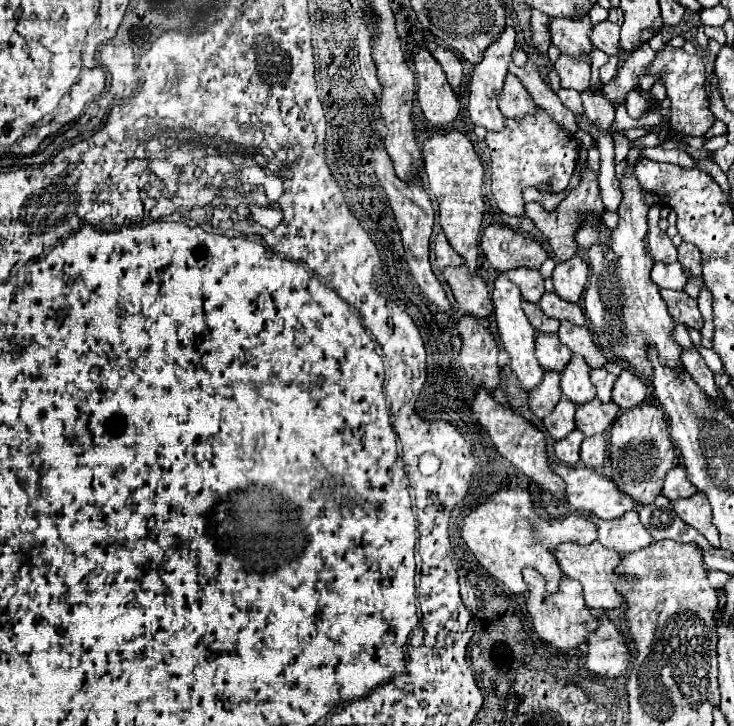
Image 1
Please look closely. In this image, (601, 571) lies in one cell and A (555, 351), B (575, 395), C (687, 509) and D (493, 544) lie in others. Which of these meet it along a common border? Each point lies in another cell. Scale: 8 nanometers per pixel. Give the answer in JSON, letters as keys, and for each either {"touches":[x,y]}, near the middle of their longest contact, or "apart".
{"A":"apart","B":"apart","C":"apart","D":{"touches":[565,542]}}

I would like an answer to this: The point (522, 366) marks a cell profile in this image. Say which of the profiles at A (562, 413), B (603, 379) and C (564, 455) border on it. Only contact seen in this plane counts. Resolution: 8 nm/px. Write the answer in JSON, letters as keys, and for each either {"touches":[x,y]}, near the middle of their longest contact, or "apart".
{"A":"apart","B":"apart","C":"apart"}

